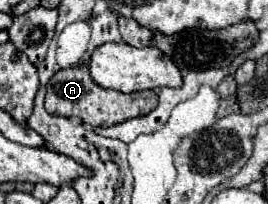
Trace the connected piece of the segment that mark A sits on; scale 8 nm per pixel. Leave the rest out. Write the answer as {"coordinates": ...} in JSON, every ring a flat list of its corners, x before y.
{"coordinates":[[74,66,68,70,60,70,58,74,52,76,52,80,46,86,46,110,56,116,76,116,86,124,96,126,114,126,124,120,136,118,136,116,146,116,158,106,158,96,154,90,142,90,142,92,132,92,132,94,122,94,118,90,106,90,98,86,88,72,88,66]]}

